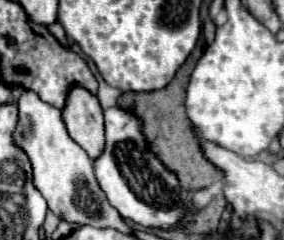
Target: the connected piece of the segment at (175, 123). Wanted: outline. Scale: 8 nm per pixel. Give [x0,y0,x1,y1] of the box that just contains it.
[116,52,222,192]

